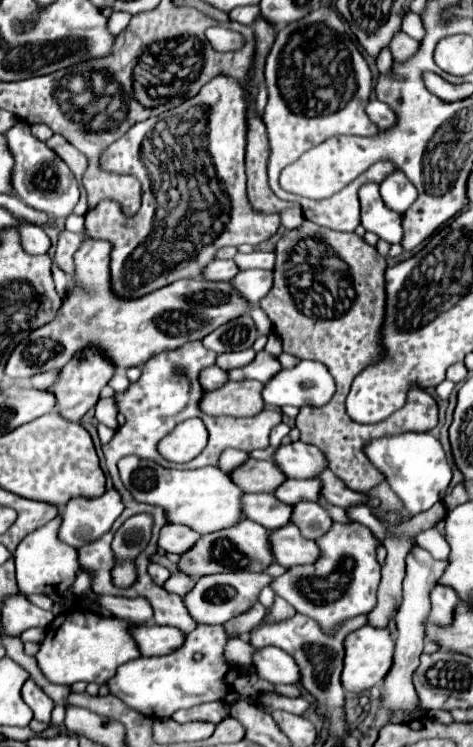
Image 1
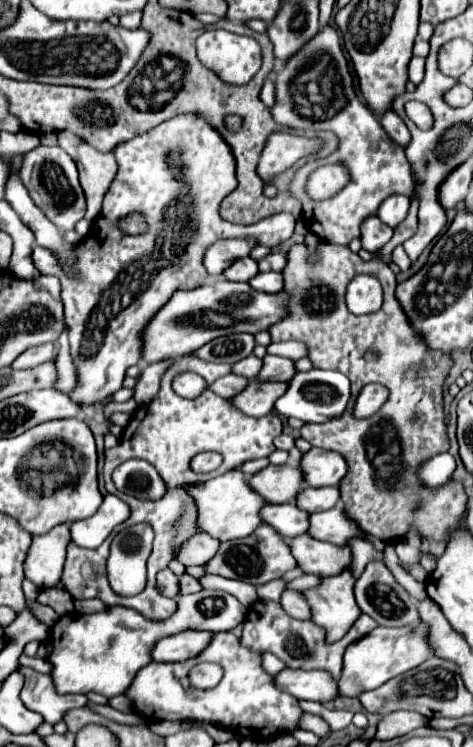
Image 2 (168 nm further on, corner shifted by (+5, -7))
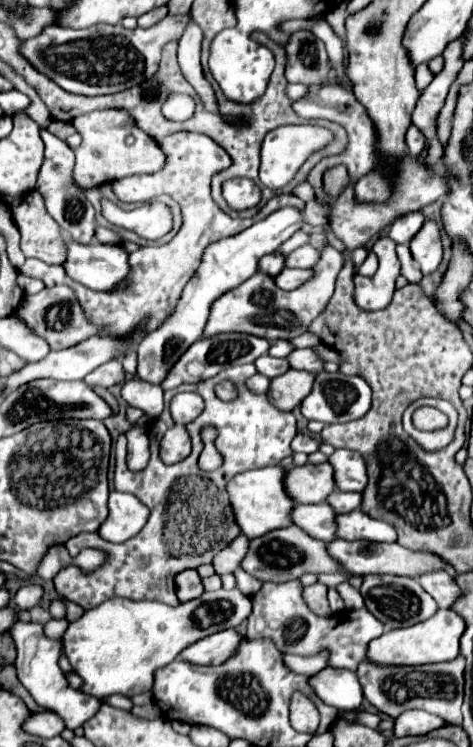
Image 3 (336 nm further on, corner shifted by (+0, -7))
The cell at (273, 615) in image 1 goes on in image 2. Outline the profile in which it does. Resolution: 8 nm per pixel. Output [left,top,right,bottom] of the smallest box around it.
[279,591,311,619]

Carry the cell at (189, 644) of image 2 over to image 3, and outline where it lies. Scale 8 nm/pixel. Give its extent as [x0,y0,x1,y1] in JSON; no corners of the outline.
[182,629,242,665]

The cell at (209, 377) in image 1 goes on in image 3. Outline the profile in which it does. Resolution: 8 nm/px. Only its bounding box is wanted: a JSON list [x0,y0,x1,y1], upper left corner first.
[246,373,270,393]

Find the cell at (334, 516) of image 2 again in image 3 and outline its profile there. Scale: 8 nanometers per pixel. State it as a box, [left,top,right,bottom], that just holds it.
[336,509,396,543]

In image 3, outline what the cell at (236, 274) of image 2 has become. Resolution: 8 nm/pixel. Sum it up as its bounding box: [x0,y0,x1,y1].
[260,251,286,277]

